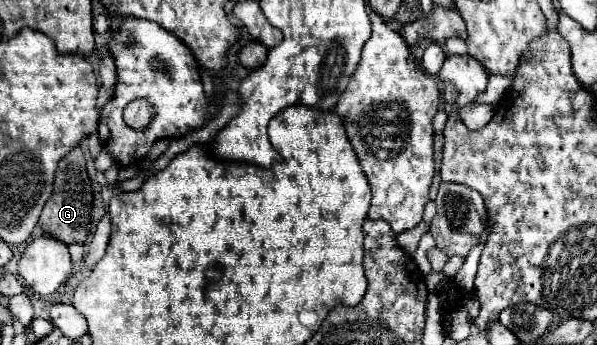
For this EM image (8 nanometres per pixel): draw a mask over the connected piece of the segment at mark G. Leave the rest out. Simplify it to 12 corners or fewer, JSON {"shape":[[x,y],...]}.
{"shape":[[83,150],[57,166],[39,226],[57,240],[87,242],[91,184]]}

